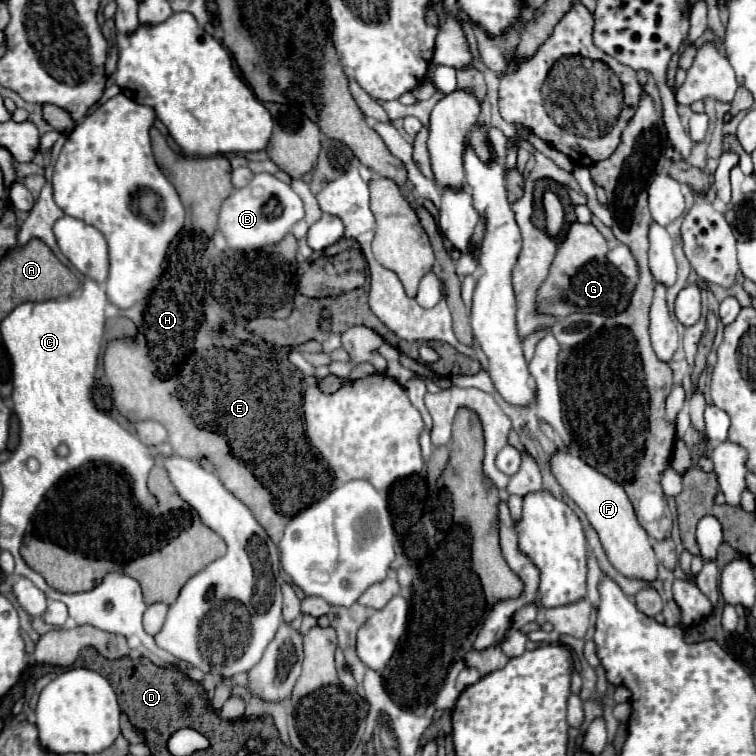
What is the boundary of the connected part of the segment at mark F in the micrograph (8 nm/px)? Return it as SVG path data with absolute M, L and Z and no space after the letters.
M568 447L556 449L556 453L550 459L550 467L552 467L556 481L564 487L566 495L570 499L574 499L574 503L586 513L588 521L598 531L598 537L600 537L604 551L606 551L610 563L614 565L614 569L628 579L640 579L640 581L648 581L648 583L656 581L658 563L654 557L654 549L650 545L646 531L640 527L640 523L634 515L632 503L630 503L624 487L620 487L616 481L608 479L606 475L600 475L600 471L596 471L594 467L588 467L588 463L584 463Z

